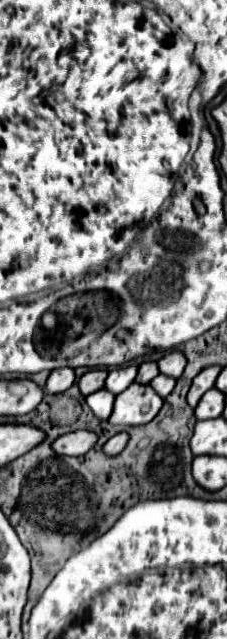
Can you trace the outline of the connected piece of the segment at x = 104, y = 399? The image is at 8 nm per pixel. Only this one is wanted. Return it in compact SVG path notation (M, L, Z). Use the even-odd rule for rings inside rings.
M100 389L92 395L86 397L86 403L88 407L92 409L92 413L100 419L100 421L106 421L112 413L112 405L114 405L114 393L108 393L108 389Z

